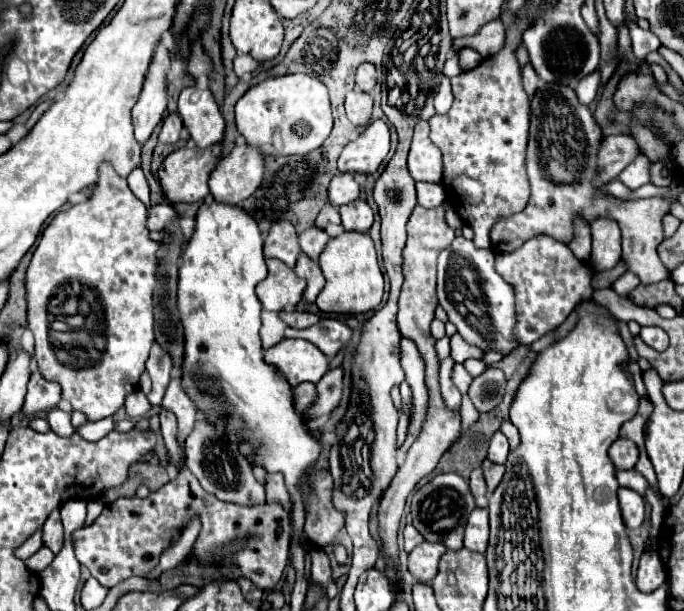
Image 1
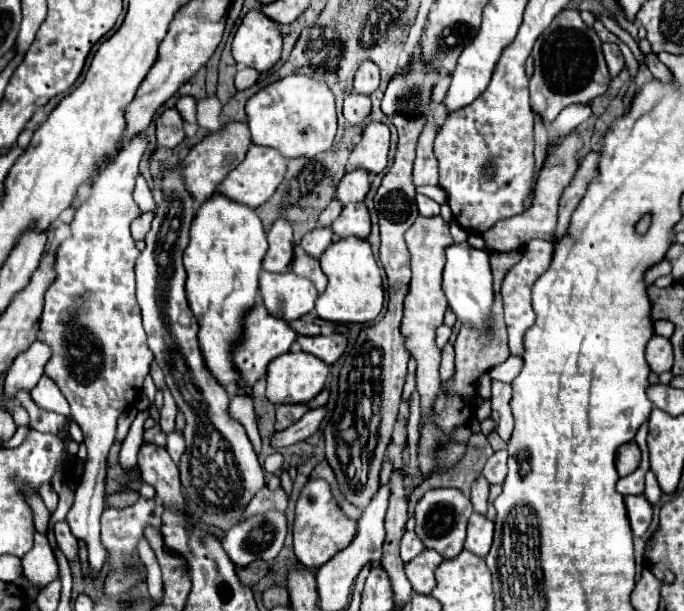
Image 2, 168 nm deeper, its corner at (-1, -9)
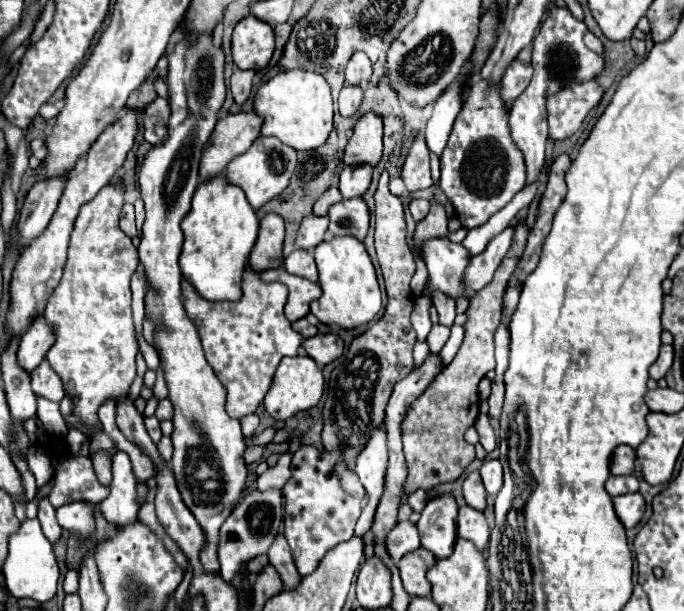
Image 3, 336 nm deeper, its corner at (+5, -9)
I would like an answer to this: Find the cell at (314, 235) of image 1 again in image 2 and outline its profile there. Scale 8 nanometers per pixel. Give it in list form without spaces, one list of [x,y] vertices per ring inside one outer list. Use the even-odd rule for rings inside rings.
[[[315,227],[301,241],[301,247],[305,249],[305,253],[311,255],[311,257],[315,257],[315,259],[321,257],[321,253],[329,245],[331,245],[331,229],[329,227]]]

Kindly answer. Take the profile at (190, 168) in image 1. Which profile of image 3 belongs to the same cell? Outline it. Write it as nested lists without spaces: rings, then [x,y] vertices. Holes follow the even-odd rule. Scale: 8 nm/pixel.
[[[255,111],[227,113],[225,117],[221,117],[203,151],[199,167],[201,179],[205,181],[215,175],[221,175],[231,159],[243,155],[259,137],[261,123],[263,119]]]

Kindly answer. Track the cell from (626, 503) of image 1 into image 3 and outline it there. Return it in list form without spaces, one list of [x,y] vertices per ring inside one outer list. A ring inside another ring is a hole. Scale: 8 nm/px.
[[[639,493],[613,497],[613,507],[615,507],[619,521],[625,525],[625,529],[633,529],[645,513],[645,501]]]

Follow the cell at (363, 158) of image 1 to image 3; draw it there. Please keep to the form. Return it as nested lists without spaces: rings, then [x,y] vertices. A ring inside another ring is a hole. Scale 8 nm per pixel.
[[[369,111],[365,113],[355,129],[353,137],[347,141],[345,147],[345,165],[377,165],[381,159],[381,149],[383,149],[383,119],[381,115]]]

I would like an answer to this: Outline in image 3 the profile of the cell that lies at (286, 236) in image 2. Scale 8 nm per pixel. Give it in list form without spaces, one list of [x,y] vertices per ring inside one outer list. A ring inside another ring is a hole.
[[[267,213],[261,219],[259,235],[255,241],[255,247],[251,249],[249,263],[253,271],[261,273],[263,269],[279,267],[283,265],[283,235],[285,235],[285,225],[283,219],[275,213]]]

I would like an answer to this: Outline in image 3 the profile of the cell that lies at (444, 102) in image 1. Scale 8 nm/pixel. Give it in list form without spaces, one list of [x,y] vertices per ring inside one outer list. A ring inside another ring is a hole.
[[[423,139],[415,141],[413,147],[407,153],[401,179],[407,187],[407,191],[419,191],[433,185],[431,171],[429,171],[429,151]]]

